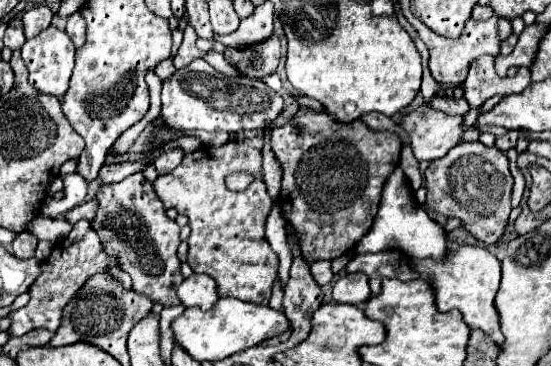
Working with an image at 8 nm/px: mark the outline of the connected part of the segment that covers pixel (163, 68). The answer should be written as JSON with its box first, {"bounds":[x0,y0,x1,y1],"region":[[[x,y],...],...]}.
{"bounds":[154,57,176,82],"region":[[[170,57],[168,59],[163,60],[156,66],[154,71],[161,79],[161,82],[167,80],[176,71],[172,61],[173,58]]]}

